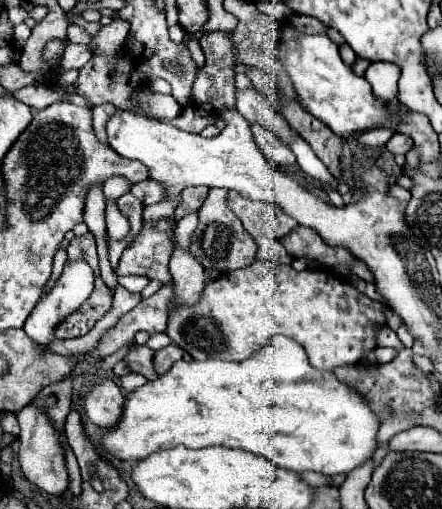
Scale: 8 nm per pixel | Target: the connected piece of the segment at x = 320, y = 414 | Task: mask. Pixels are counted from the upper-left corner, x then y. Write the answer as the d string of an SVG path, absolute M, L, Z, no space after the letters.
M277 335L263 349L239 363L221 359L173 363L167 373L147 381L143 389L127 393L121 419L101 433L99 443L109 455L121 461L141 461L159 449L171 449L177 445L189 449L223 445L263 455L277 467L295 473L317 471L323 475L347 475L371 457L377 429L377 415L367 407L363 397L347 385L341 385L333 373L311 367L305 349L297 341Z

